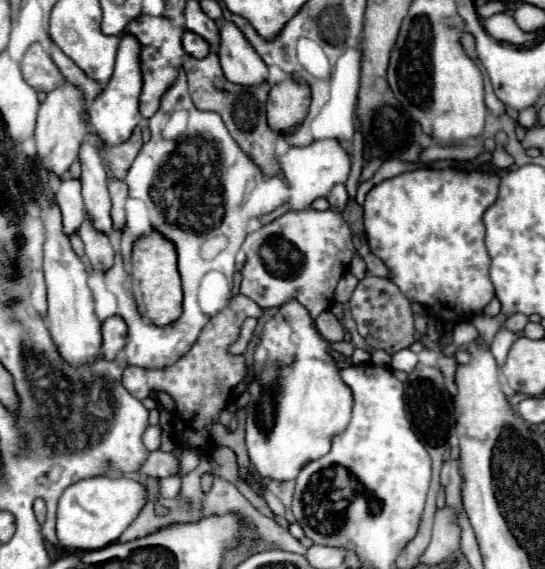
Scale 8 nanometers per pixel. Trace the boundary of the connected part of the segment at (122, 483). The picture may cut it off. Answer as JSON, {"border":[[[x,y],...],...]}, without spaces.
{"border":[[[86,478],[64,490],[58,500],[56,534],[64,552],[98,550],[112,542],[118,542],[120,534],[132,524],[146,502],[146,490],[128,478]]]}

